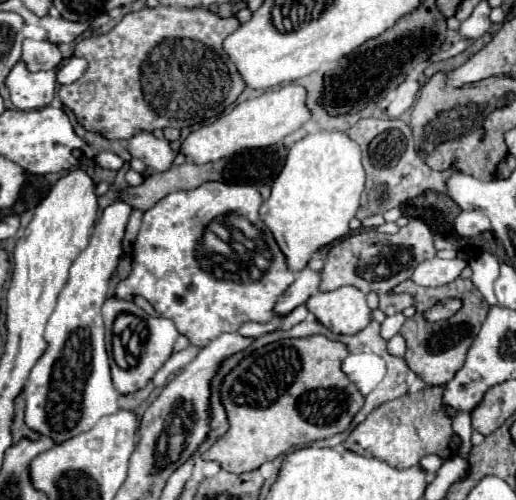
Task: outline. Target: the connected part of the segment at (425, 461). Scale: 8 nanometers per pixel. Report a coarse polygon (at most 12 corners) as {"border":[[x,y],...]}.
{"border":[[427,455],[419,461],[419,467],[433,477],[443,459]]}

